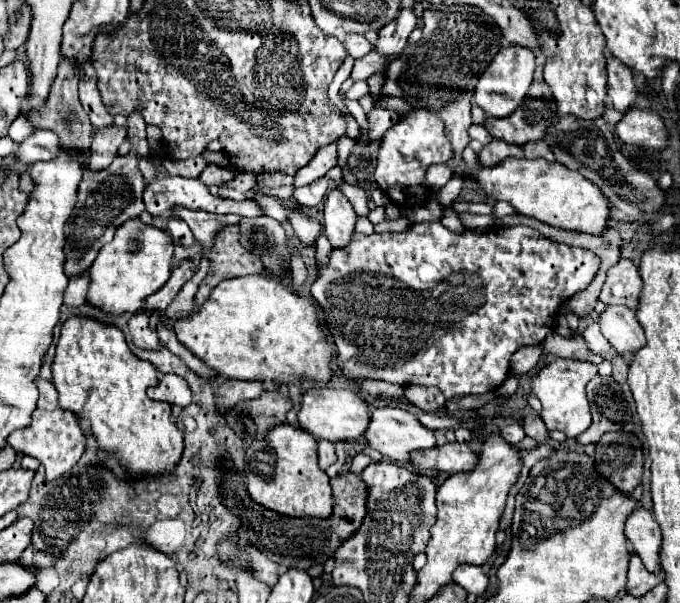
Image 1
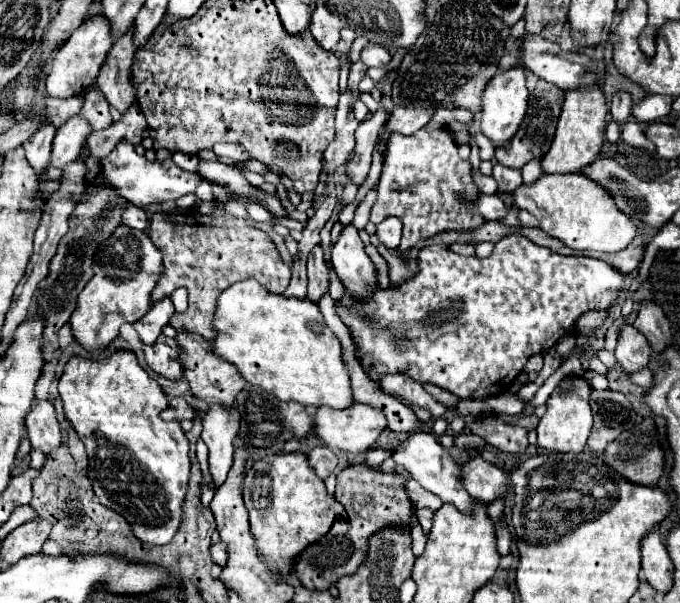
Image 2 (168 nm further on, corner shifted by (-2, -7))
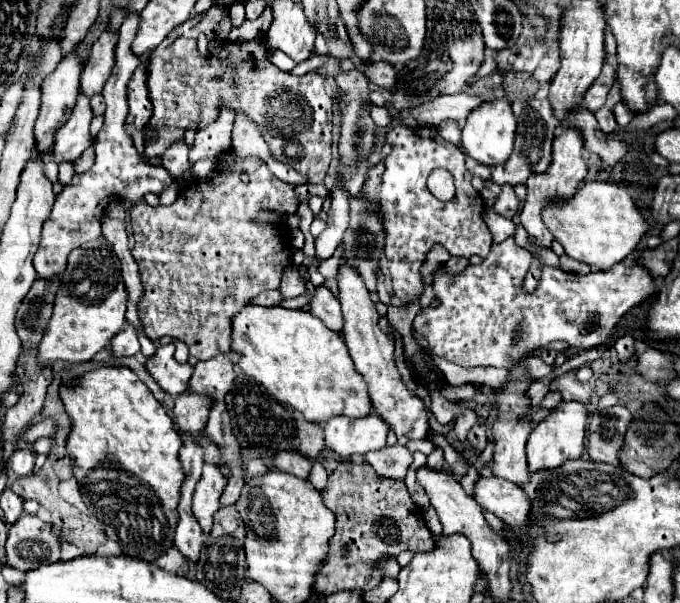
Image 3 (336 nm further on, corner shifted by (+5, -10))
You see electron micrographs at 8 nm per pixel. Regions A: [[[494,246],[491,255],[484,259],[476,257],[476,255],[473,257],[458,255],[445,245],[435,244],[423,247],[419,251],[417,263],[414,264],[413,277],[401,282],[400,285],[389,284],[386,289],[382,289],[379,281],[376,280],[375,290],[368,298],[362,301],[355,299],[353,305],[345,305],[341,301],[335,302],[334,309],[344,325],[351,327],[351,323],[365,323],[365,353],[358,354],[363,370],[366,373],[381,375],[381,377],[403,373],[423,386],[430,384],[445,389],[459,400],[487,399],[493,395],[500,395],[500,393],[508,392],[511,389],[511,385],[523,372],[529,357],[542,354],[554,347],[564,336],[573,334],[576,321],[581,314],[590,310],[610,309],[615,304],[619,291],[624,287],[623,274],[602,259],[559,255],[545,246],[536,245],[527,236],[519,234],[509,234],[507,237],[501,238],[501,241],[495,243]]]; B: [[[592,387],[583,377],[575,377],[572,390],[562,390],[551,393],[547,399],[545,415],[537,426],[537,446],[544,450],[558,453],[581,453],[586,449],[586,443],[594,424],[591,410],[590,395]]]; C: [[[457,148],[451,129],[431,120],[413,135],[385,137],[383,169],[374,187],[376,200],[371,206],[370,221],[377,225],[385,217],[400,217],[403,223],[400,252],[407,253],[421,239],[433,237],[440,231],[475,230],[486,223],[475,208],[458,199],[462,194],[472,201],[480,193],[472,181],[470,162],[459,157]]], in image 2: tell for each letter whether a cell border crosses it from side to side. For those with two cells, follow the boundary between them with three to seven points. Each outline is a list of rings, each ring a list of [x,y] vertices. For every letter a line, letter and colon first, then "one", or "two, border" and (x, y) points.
A: one
B: one
C: one

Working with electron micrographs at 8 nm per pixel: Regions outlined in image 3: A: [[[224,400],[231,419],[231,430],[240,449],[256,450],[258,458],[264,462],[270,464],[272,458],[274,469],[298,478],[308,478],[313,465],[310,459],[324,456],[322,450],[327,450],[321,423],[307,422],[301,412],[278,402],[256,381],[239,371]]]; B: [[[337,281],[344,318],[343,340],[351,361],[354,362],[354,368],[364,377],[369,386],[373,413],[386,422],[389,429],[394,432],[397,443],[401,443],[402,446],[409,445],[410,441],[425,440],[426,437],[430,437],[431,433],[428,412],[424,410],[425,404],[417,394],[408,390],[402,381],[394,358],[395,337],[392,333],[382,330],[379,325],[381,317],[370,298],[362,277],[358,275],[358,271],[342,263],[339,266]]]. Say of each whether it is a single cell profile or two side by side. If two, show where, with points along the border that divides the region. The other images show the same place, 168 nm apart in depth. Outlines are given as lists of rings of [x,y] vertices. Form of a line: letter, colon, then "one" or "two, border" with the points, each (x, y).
A: two, border (272, 458), (277, 451), (292, 450), (309, 459)
B: one

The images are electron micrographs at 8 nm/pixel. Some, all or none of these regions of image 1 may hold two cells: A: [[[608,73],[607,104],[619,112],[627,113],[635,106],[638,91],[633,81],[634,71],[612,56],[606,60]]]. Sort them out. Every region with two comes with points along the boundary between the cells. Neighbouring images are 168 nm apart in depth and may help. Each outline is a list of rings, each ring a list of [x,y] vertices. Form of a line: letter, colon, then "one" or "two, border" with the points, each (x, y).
A: one

